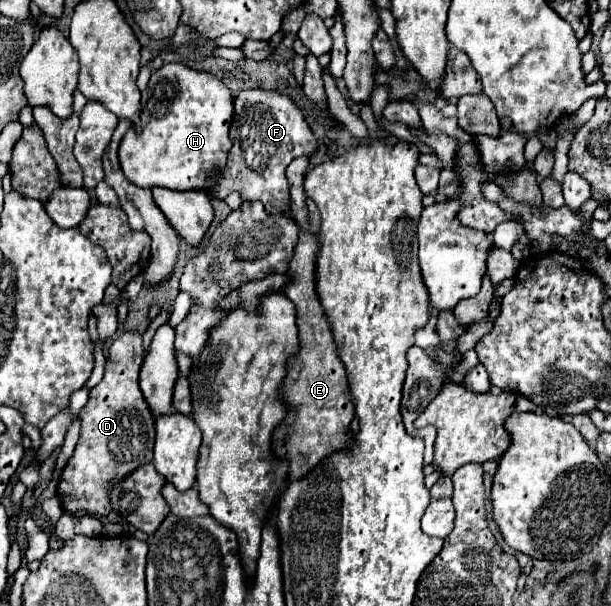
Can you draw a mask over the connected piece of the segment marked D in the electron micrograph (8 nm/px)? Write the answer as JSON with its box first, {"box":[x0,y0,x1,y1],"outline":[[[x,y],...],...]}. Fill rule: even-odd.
{"box":[58,331,154,517],"outline":[[[132,331],[118,335],[110,347],[102,381],[90,389],[88,403],[80,411],[82,431],[74,455],[64,467],[58,483],[62,509],[68,513],[90,513],[106,517],[112,511],[110,487],[138,467],[152,461],[154,419],[138,387],[138,373],[144,361],[142,337]]]}

